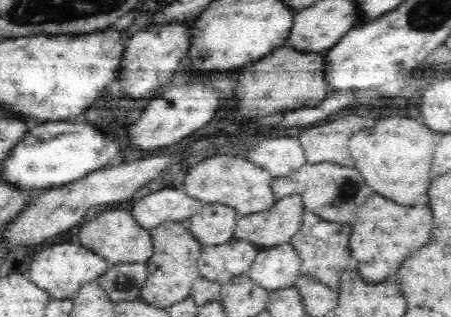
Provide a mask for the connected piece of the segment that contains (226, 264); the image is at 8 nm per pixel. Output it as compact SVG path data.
M239 239L221 245L202 245L198 260L200 277L222 282L247 274L261 249L255 243Z

